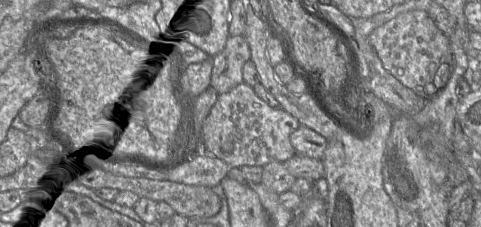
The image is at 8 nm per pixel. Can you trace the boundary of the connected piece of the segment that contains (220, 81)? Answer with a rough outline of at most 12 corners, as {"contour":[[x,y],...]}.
{"contour":[[229,36],[212,58],[210,88],[219,96],[243,83],[250,58],[244,36]]}

